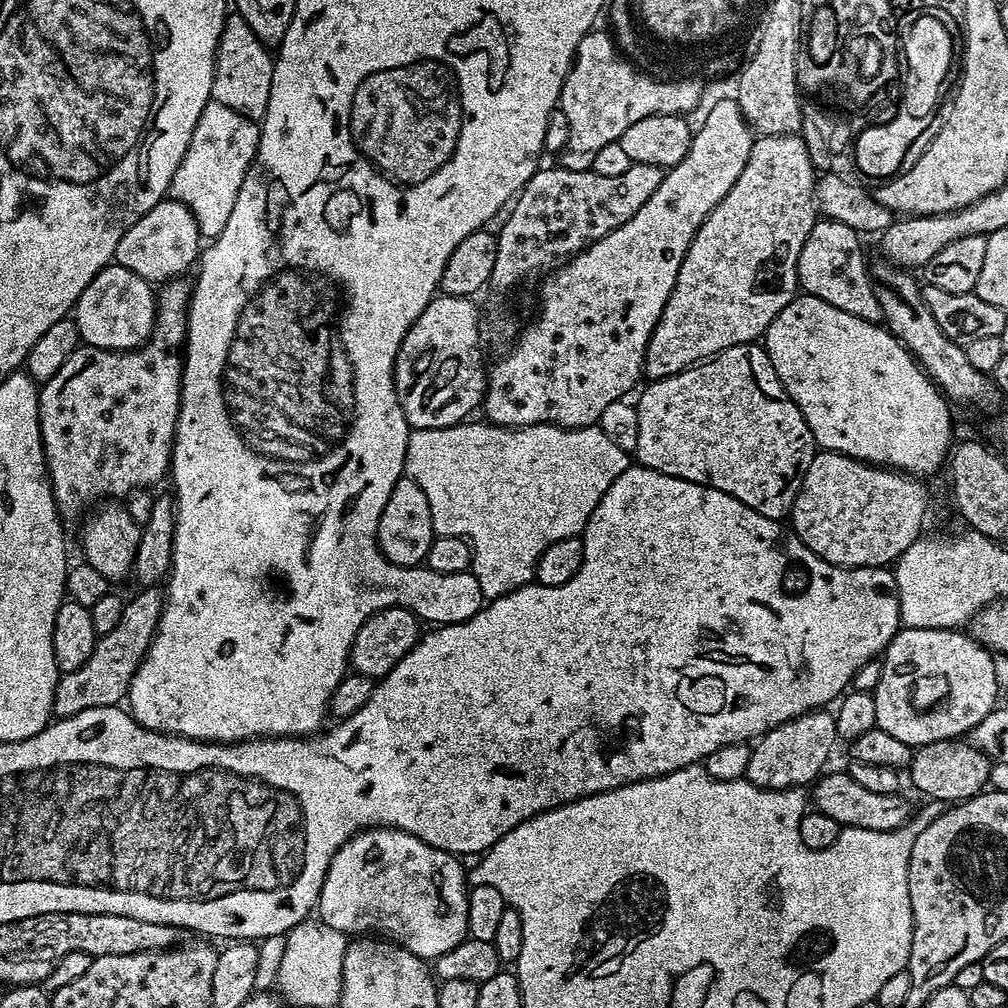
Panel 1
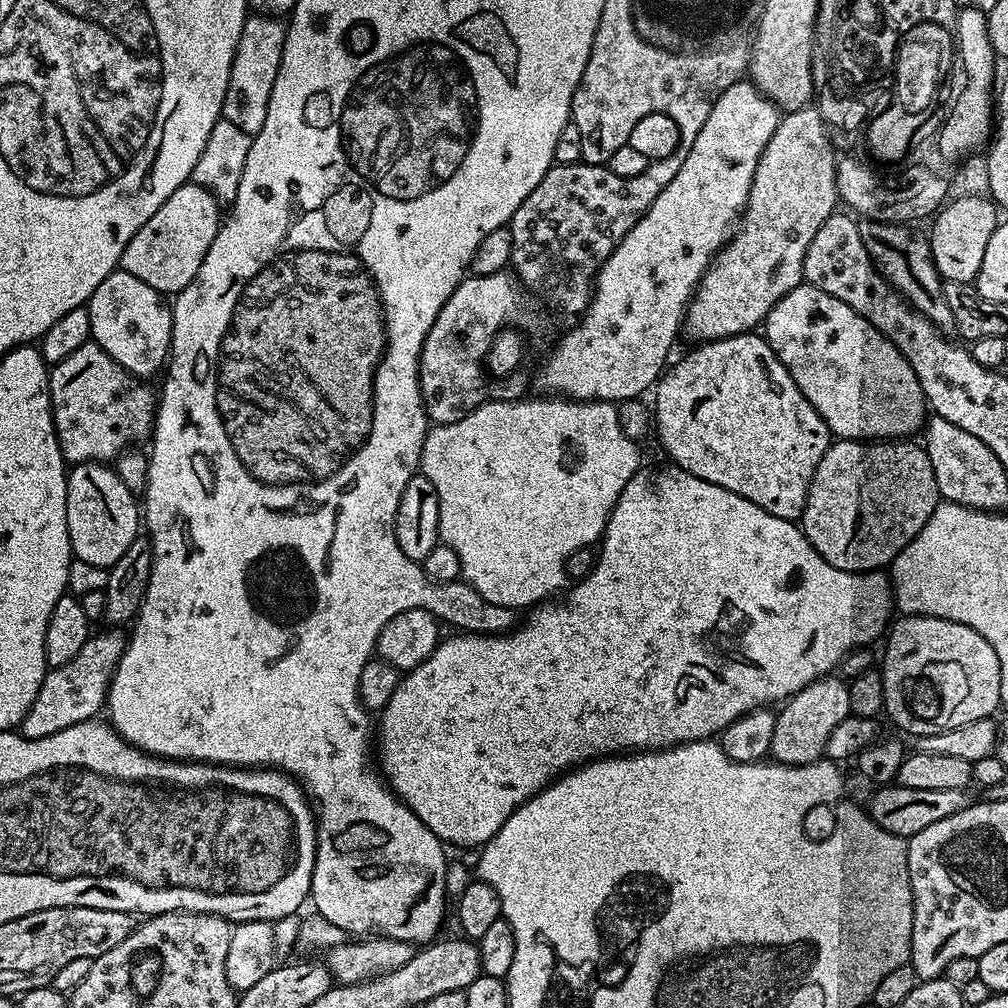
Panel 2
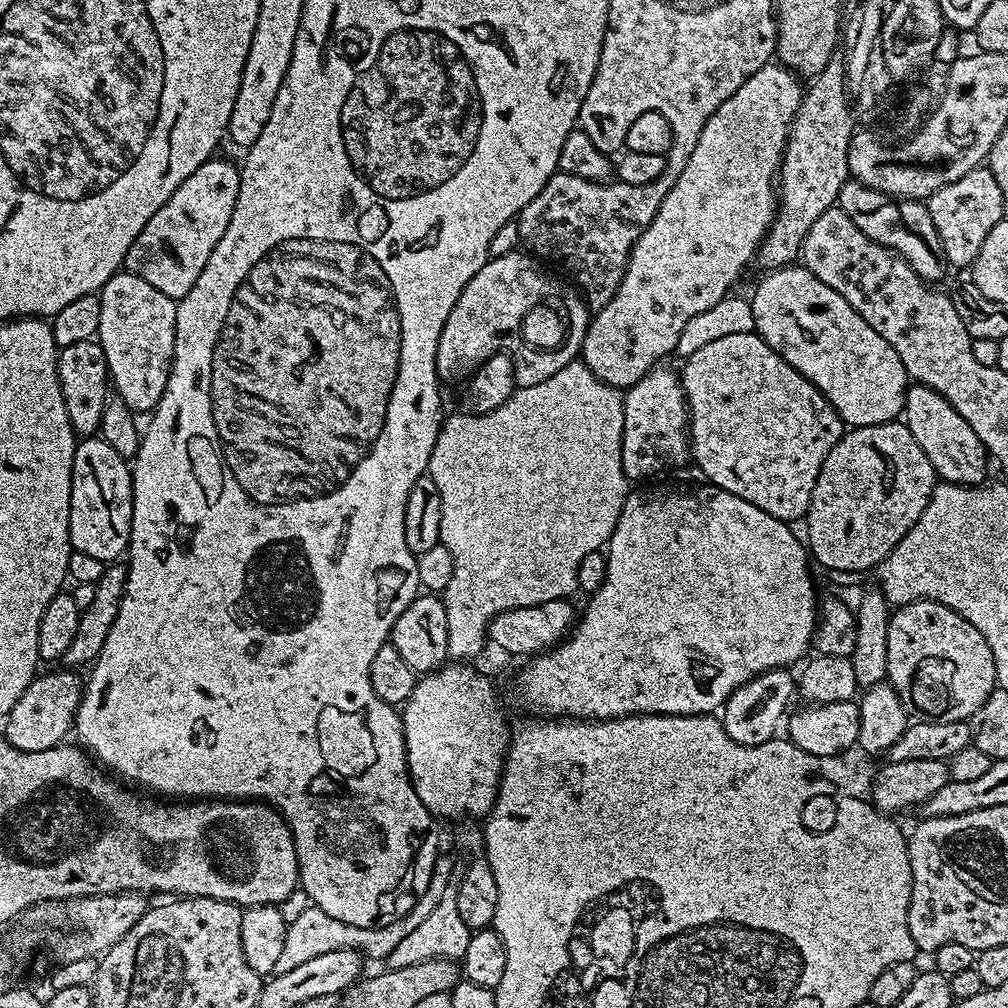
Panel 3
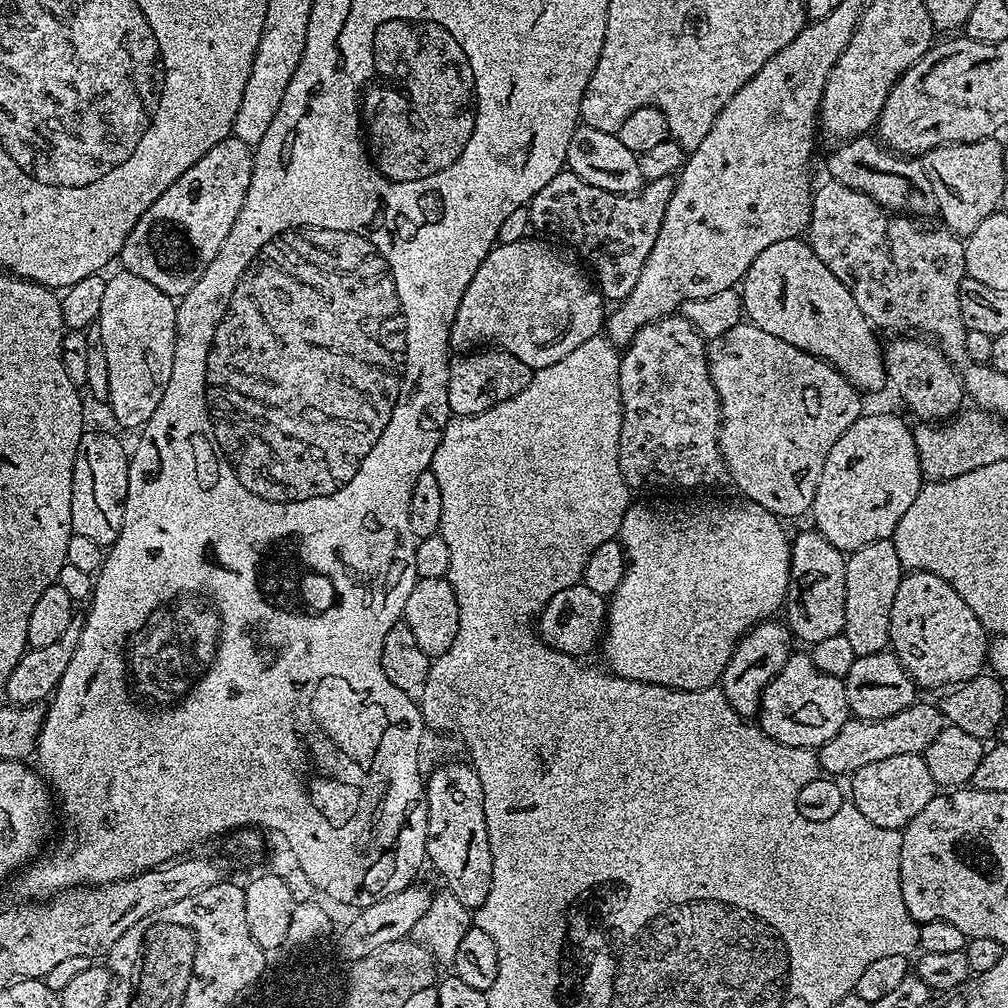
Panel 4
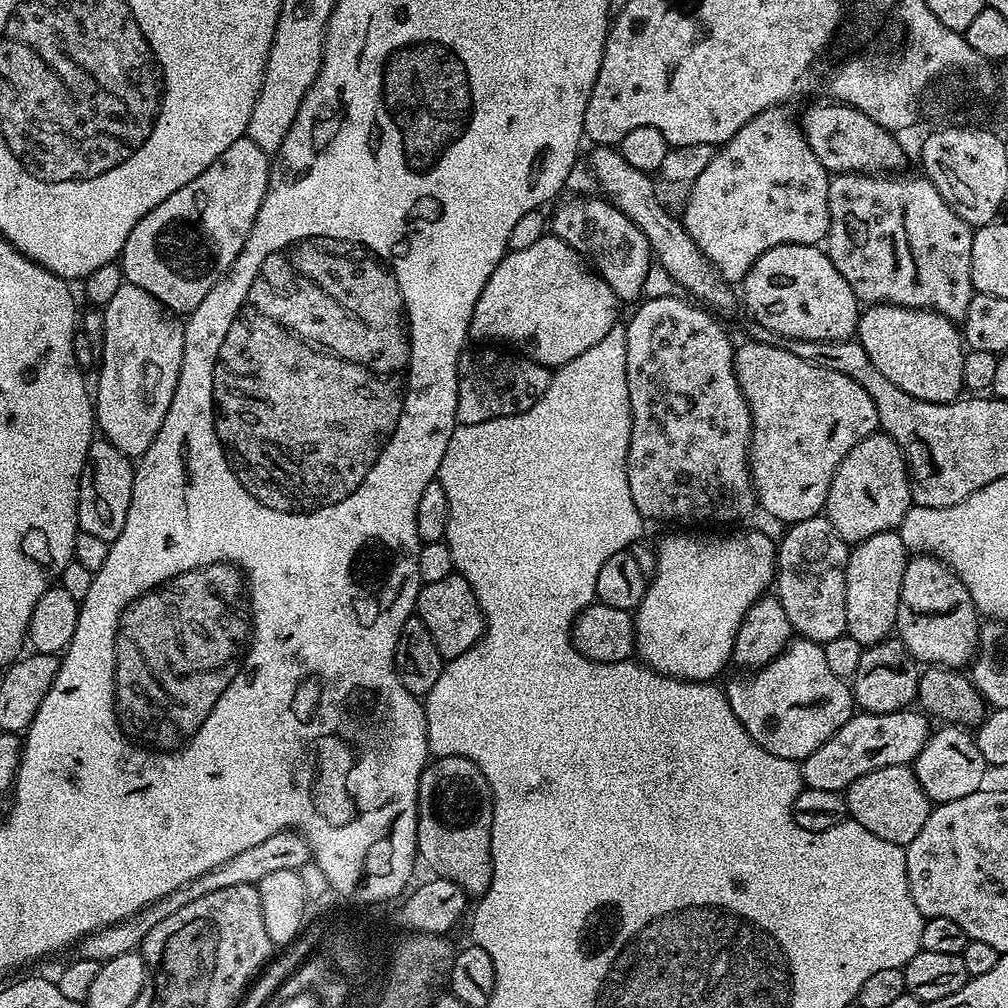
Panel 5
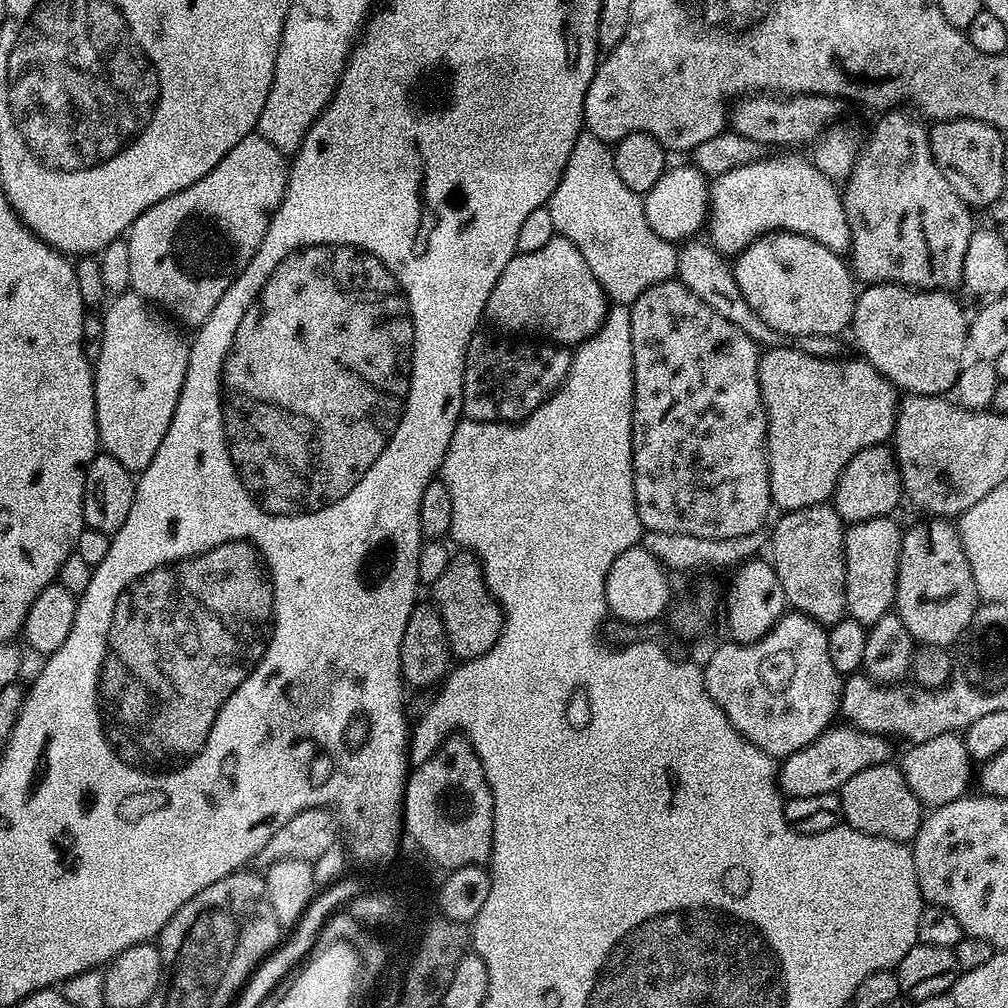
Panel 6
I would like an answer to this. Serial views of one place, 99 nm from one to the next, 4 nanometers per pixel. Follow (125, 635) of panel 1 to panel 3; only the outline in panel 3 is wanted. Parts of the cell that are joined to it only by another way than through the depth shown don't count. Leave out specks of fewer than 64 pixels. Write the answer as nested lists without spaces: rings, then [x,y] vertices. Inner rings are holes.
[[[76,670],[64,672],[48,672],[37,675],[36,679],[26,686],[22,698],[14,702],[7,716],[3,717],[2,734],[10,746],[27,752],[50,750],[65,739],[64,736],[73,731],[76,722],[76,711],[84,696],[85,681]]]

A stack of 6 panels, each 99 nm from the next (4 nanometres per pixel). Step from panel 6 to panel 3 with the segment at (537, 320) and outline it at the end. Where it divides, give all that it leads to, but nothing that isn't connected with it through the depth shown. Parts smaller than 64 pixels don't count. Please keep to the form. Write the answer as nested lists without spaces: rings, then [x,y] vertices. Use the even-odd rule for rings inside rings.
[[[527,251],[507,252],[489,258],[482,270],[466,282],[438,338],[436,372],[441,381],[467,381],[484,365],[486,358],[498,351],[516,348],[516,383],[525,388],[546,382],[550,374],[562,370],[562,366],[573,363],[581,355],[590,309],[571,283],[565,282],[559,275],[556,277],[543,272],[539,266]],[[524,316],[536,316],[536,348],[520,337]]]

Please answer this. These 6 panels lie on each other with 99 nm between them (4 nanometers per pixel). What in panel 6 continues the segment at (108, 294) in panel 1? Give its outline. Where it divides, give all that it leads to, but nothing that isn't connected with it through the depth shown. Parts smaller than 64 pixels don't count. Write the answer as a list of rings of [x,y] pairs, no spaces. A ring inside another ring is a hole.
[[[127,290],[112,301],[112,305],[107,305],[108,312],[103,313],[102,350],[94,361],[96,425],[103,451],[118,458],[128,472],[139,474],[146,470],[146,466],[150,466],[158,446],[162,446],[162,438],[166,438],[166,430],[170,430],[170,422],[182,394],[182,382],[186,382],[190,344],[187,339],[180,337],[181,329],[167,315],[157,311],[137,292]]]

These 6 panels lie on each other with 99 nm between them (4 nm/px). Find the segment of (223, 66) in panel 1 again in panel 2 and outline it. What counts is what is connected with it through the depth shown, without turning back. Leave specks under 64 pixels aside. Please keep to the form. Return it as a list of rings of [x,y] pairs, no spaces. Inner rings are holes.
[[[263,14],[249,15],[242,26],[242,38],[238,38],[238,50],[230,66],[230,82],[224,99],[223,119],[234,122],[238,130],[255,137],[266,122],[266,110],[270,106],[270,90],[274,90],[274,78],[278,78],[278,66],[282,62],[284,33],[283,19]]]

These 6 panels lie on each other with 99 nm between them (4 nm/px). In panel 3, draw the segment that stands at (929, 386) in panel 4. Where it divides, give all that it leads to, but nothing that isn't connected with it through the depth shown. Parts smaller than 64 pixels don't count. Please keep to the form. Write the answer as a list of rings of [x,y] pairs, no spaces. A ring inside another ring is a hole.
[[[913,383],[904,396],[902,420],[908,425],[910,434],[914,434],[918,446],[922,446],[922,450],[926,450],[926,458],[930,458],[930,466],[934,466],[937,477],[943,483],[975,486],[983,484],[989,479],[990,457],[982,438],[978,438],[978,434],[974,434],[974,430],[970,430],[970,422],[966,422],[966,418],[962,418],[962,414],[958,414],[958,410],[954,410],[954,406],[950,406],[950,402],[946,402],[946,398],[942,398],[942,394],[930,390],[924,384]]]

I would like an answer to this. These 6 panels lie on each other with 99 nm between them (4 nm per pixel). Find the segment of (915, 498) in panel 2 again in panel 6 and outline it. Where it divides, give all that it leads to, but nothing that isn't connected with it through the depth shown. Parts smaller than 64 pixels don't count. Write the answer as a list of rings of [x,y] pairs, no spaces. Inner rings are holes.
[[[876,444],[862,450],[850,458],[850,462],[840,471],[834,493],[834,507],[841,520],[857,524],[870,518],[892,516],[896,503],[902,500],[900,486],[900,466],[891,447]]]

